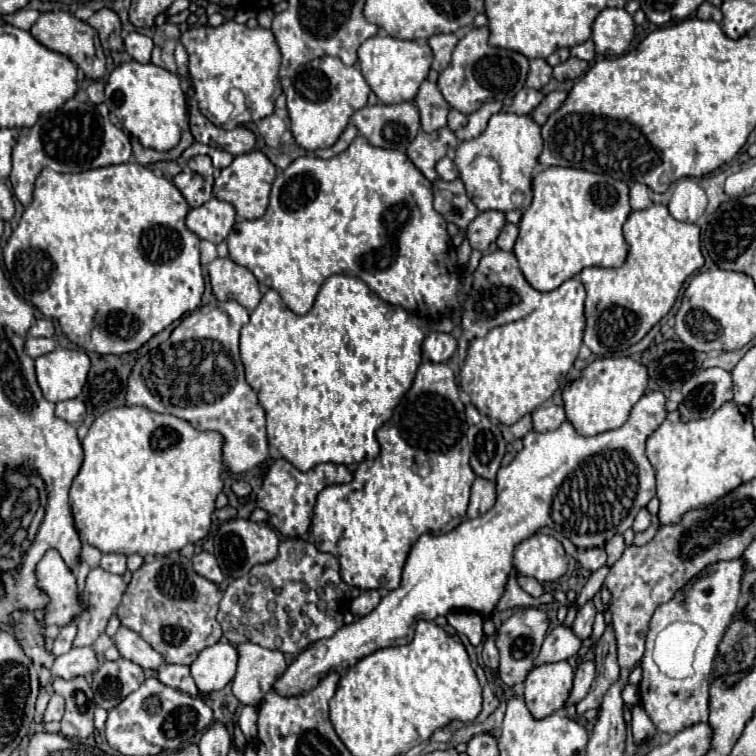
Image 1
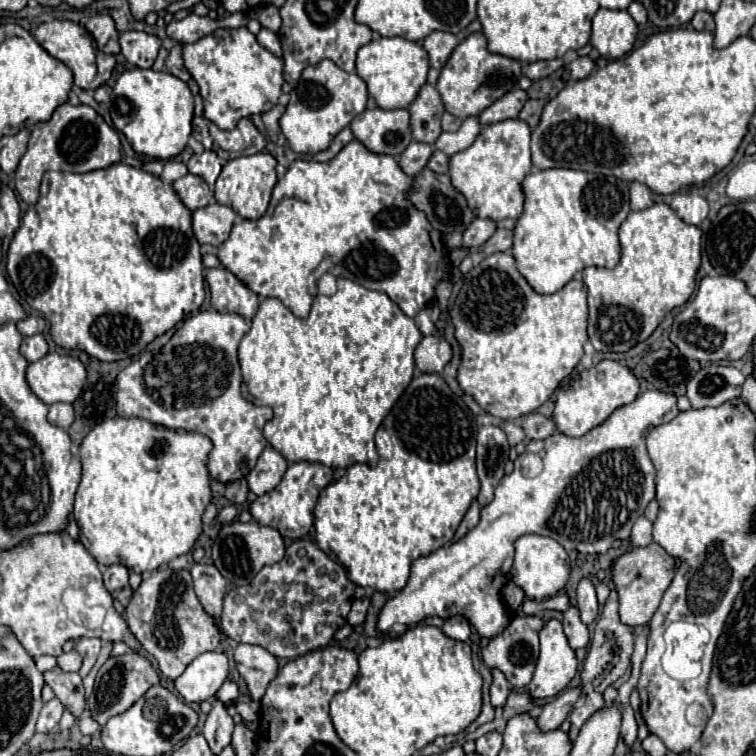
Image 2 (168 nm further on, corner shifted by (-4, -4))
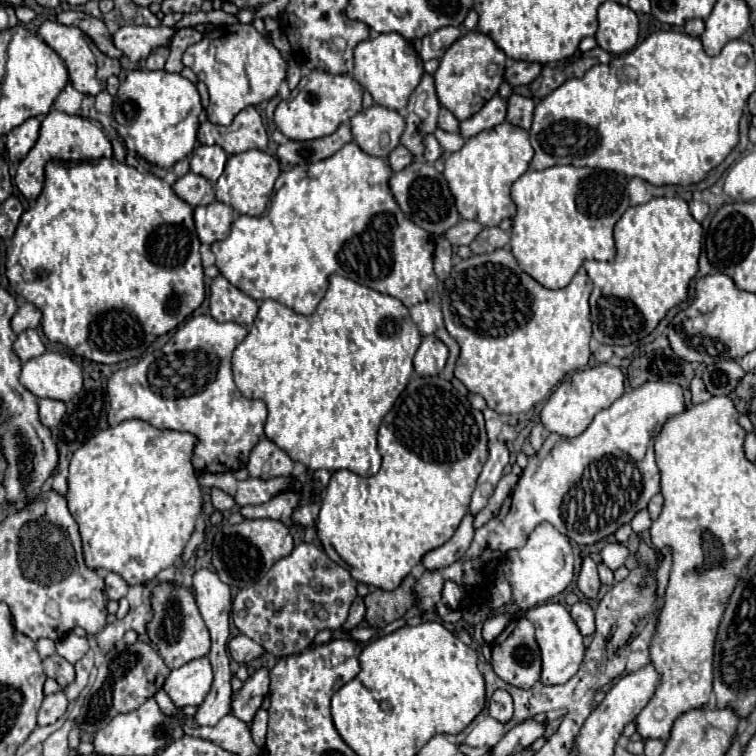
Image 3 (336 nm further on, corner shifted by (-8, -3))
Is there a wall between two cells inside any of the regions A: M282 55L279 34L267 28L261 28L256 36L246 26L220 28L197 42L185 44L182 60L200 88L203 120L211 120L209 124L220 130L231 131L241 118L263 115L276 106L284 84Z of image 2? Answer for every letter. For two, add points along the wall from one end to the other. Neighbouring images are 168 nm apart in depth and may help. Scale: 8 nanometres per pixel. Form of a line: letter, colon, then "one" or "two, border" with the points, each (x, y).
A: two, border (256, 36), (257, 40), (266, 49), (281, 58)

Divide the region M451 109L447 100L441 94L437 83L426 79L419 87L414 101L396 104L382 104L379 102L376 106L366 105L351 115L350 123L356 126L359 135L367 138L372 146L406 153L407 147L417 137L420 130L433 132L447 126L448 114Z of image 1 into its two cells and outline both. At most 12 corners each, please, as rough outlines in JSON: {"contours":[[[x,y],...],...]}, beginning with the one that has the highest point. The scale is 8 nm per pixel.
{"contours":[[[426,79],[415,95],[422,131],[447,126],[452,108]],[[414,101],[366,105],[350,123],[404,153],[421,130]]]}

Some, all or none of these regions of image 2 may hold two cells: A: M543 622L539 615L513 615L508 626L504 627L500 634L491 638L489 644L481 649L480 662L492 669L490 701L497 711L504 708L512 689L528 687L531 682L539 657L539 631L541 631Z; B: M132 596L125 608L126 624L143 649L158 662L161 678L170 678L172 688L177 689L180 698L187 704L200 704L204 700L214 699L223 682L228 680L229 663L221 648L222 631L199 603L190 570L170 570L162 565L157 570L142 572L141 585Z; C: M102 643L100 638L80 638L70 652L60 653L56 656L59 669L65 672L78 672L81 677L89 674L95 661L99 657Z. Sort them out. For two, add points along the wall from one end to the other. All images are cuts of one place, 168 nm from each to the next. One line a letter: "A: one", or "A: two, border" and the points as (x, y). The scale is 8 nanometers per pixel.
A: two, border (492, 669), (497, 669), (512, 688)
B: two, border (220, 648), (204, 651), (195, 657), (172, 683)
C: two, border (74, 648), (82, 658), (78, 671)

